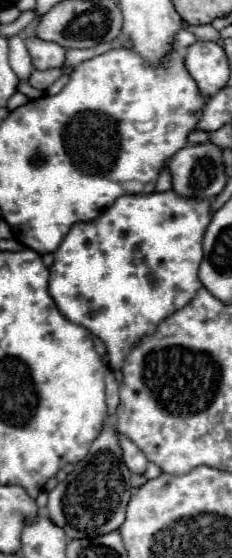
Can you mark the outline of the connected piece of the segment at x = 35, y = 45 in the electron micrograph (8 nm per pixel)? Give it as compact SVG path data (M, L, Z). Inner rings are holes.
M31 36L25 40L33 68L37 70L49 70L49 68L59 68L65 62L65 48L59 44L51 44L45 40L39 40L37 36Z

